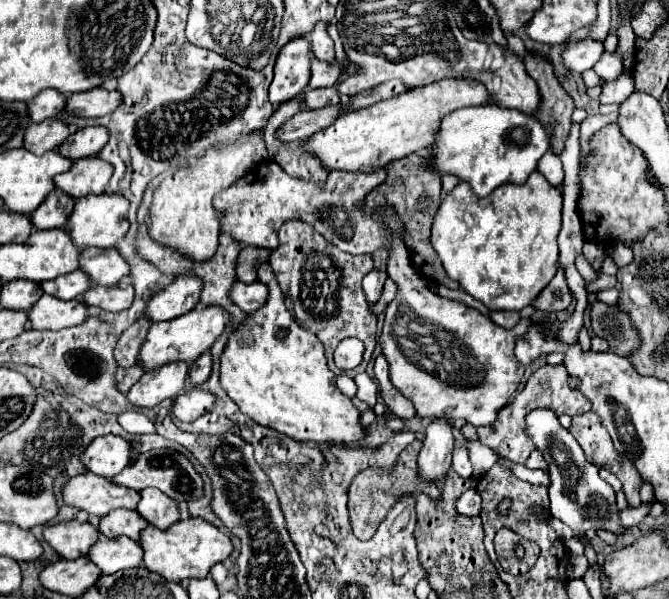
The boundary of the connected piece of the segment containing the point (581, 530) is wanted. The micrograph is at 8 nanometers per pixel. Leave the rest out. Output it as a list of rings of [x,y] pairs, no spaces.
[[[537,409],[537,411],[531,411],[527,415],[527,435],[529,439],[535,443],[537,449],[543,451],[543,457],[545,461],[549,463],[549,475],[551,475],[551,487],[549,487],[549,511],[553,517],[561,519],[565,525],[569,525],[575,533],[575,539],[569,539],[565,543],[569,555],[575,559],[575,557],[581,557],[585,555],[585,539],[581,539],[583,535],[587,535],[589,531],[597,531],[597,529],[607,529],[607,531],[613,531],[613,533],[623,533],[621,525],[619,525],[619,517],[617,517],[617,505],[615,505],[615,491],[611,489],[609,483],[605,483],[601,477],[599,477],[599,469],[593,467],[593,463],[587,463],[585,455],[583,455],[583,449],[579,447],[579,443],[575,441],[575,437],[559,423],[557,415],[551,411],[551,409]]]

